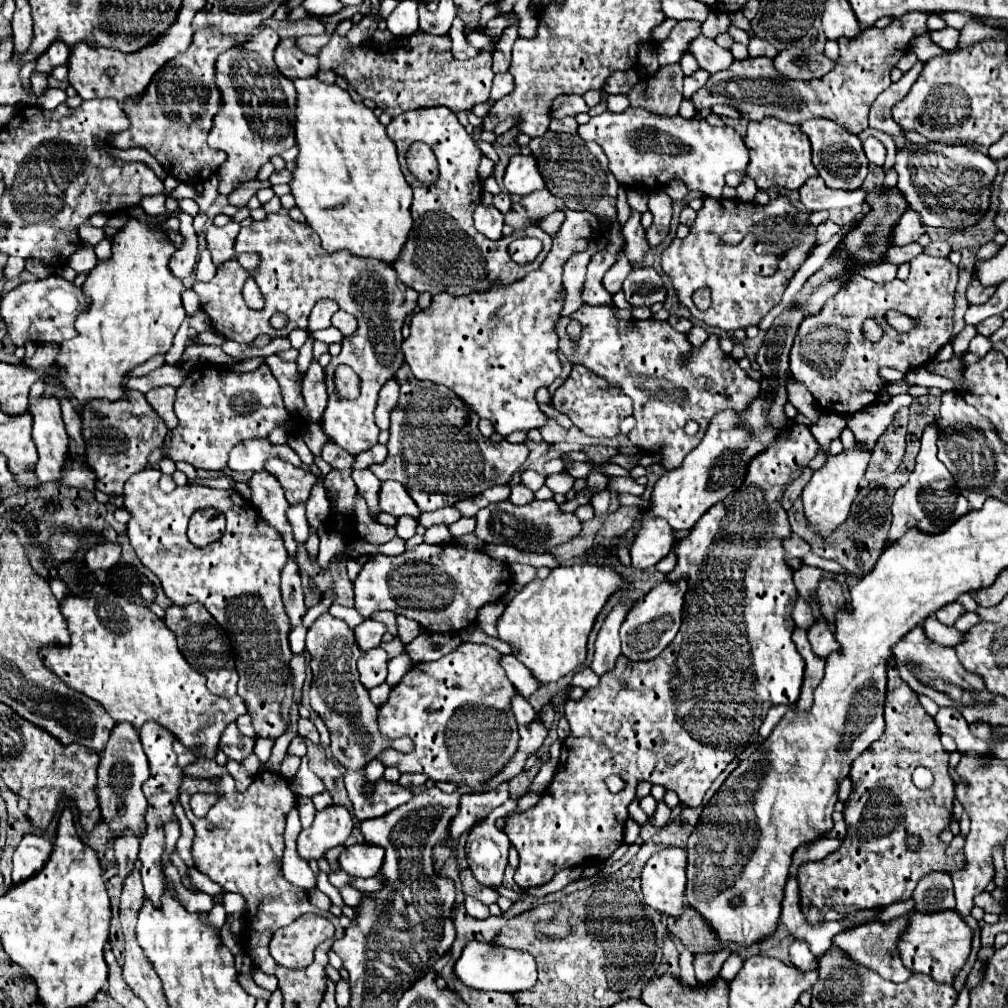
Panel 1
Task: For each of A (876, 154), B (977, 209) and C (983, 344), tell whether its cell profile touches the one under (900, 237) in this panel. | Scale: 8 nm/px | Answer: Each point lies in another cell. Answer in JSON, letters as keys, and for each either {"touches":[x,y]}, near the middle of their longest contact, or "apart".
{"A":"apart","B":{"touches":[920,217]},"C":"apart"}

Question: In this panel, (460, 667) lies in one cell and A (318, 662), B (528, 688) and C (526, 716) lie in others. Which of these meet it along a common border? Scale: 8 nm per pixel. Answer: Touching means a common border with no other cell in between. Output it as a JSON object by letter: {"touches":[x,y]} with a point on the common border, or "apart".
{"A":{"touches":[378,728]},"B":{"touches":[506,674]},"C":{"touches":[512,710]}}

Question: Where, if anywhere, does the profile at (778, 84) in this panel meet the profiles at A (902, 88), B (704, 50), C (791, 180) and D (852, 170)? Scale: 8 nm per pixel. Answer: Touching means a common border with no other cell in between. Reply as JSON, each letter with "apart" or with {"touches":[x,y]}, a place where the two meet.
{"A":{"touches":[872,104]},"B":{"touches":[723,69]},"C":{"touches":[777,118]},"D":{"touches":[831,121]}}

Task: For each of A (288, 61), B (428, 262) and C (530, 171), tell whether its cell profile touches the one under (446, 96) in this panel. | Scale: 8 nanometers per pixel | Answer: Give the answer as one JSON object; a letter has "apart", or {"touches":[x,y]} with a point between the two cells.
{"A":{"touches":[318,62]},"B":{"touches":[432,106]},"C":"apart"}

